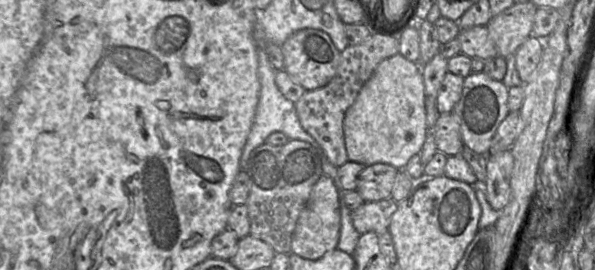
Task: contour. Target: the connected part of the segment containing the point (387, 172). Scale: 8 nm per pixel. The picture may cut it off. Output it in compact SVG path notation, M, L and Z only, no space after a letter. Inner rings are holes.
M385 163L365 166L359 174L356 191L365 202L391 198L398 172L397 168Z

